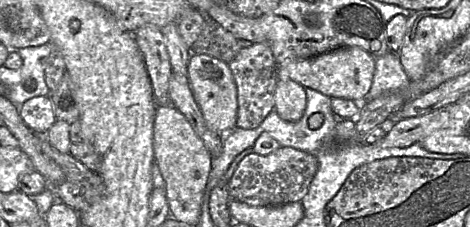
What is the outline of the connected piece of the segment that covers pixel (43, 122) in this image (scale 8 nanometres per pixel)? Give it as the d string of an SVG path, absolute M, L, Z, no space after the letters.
M39 96L27 100L18 107L18 112L24 123L38 134L46 134L57 121L49 96Z

